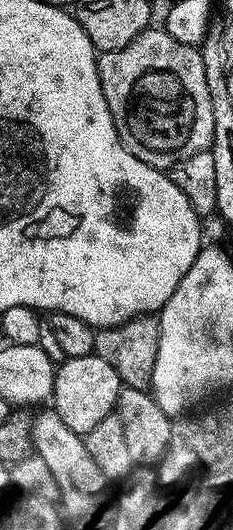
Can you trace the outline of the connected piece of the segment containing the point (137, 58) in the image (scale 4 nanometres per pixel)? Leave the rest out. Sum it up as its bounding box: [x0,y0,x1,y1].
[99,27,215,171]

